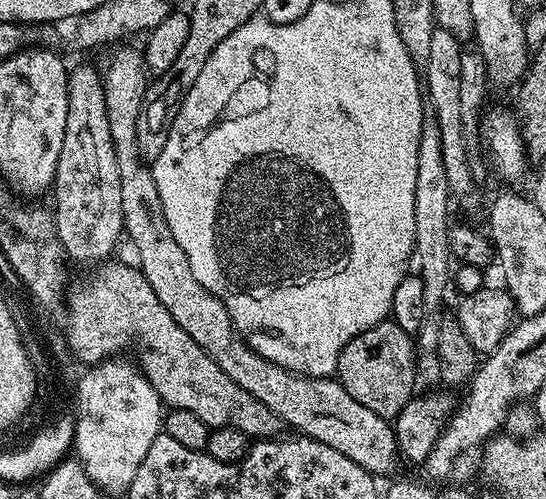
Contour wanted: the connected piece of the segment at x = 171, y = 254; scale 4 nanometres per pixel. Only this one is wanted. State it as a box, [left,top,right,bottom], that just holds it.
[103,48,398,475]

